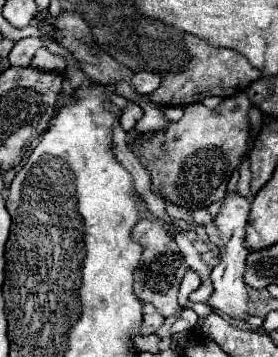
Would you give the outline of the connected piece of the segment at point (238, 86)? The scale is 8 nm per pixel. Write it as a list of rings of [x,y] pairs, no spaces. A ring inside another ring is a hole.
[[[185,35],[183,37],[183,45],[191,55],[189,67],[181,73],[169,73],[163,77],[161,85],[147,95],[147,99],[159,107],[169,107],[169,105],[191,105],[191,103],[199,103],[203,101],[209,93],[211,95],[221,95],[221,97],[231,97],[237,93],[243,93],[253,81],[257,81],[261,77],[261,73],[251,67],[251,63],[239,55],[233,49],[223,49],[223,47],[211,47],[207,45],[207,41],[195,37],[195,35]]]

